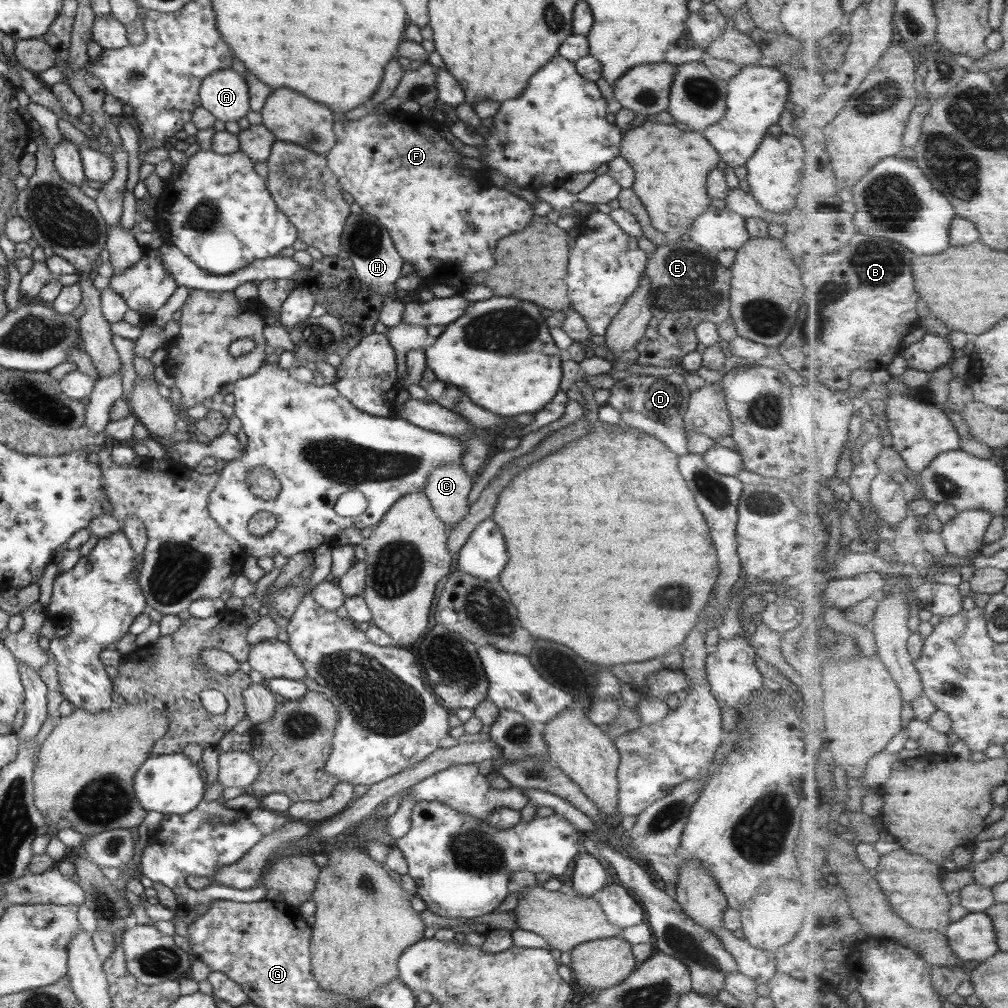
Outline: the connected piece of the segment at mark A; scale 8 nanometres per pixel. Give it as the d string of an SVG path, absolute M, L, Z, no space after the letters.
M218 70L202 78L198 97L201 102L200 106L221 122L237 122L250 110L248 107L248 86L245 86L245 80L239 74L235 74L233 70Z

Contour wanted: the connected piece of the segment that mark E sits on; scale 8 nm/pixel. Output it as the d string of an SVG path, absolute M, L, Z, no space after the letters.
M678 240L671 243L655 245L648 255L643 276L648 282L648 303L651 318L644 330L644 335L634 346L638 352L636 363L641 366L667 366L680 364L680 358L695 351L698 340L694 335L694 328L700 322L712 322L721 325L728 319L729 287L731 274L727 268L718 264L716 255L712 251L697 246L688 240L680 244Z

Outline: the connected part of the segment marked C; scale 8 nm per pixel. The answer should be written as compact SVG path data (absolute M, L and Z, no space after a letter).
M459 461L439 463L427 473L422 491L435 514L444 522L447 532L468 511L467 494L473 480Z

